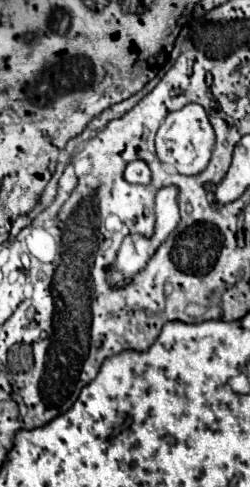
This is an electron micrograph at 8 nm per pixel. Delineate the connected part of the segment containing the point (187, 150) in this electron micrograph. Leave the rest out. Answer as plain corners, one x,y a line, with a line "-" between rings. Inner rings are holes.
188,104
182,110
170,112
156,132
158,160
172,164
184,176
200,174
208,166
210,156
212,156
212,146
214,146
214,128
212,128
204,108
198,104

